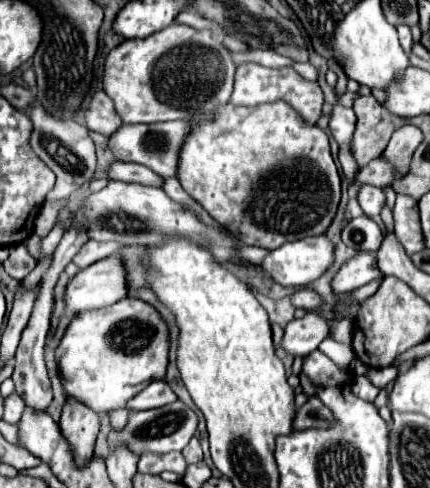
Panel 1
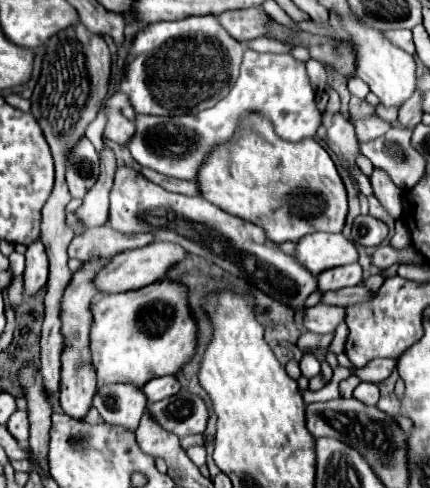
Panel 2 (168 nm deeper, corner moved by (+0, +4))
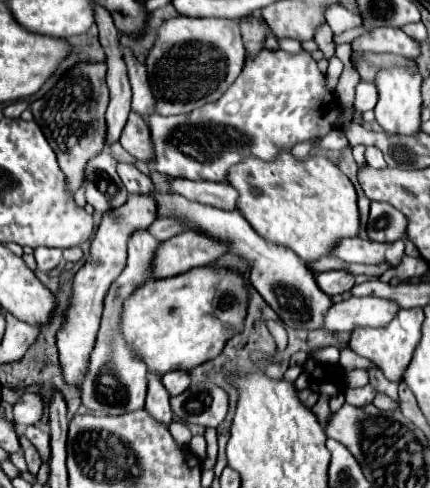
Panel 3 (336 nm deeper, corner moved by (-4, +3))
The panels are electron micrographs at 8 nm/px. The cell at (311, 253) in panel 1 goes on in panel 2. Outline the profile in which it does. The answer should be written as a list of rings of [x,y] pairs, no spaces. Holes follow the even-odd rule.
[[[314,232],[298,242],[296,260],[318,276],[328,268],[358,262],[358,248],[342,234]]]

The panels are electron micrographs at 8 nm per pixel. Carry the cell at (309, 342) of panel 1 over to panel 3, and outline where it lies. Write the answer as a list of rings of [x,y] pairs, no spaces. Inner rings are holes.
[[[350,297],[334,303],[324,317],[326,331],[352,331],[356,327],[382,327],[398,313],[394,301],[378,297]]]

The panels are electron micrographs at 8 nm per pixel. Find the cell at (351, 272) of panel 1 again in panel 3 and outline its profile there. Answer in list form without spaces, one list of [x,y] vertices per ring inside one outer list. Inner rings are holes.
[[[324,271],[316,275],[316,283],[326,295],[336,295],[350,291],[356,283],[356,277],[348,271]]]

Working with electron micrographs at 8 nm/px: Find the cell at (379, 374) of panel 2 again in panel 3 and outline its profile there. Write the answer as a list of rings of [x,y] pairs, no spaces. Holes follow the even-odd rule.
[[[340,349],[340,365],[346,369],[346,371],[352,371],[352,369],[364,369],[364,371],[370,371],[370,369],[376,369],[376,365],[370,361],[370,359],[364,359],[364,357],[358,357],[352,349]]]

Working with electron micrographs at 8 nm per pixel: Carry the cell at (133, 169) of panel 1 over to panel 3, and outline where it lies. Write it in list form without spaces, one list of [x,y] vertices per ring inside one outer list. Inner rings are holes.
[[[168,179],[168,185],[174,193],[180,193],[190,201],[212,205],[212,207],[218,207],[218,209],[236,209],[238,193],[228,183]]]

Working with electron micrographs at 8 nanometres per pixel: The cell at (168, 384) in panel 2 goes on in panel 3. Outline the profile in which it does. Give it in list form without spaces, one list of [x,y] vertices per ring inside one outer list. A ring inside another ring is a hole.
[[[172,371],[172,373],[162,375],[162,383],[164,383],[166,391],[174,397],[174,395],[180,395],[190,385],[190,377],[184,371]]]

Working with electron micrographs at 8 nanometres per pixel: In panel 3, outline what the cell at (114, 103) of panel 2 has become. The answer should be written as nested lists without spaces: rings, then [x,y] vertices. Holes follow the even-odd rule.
[[[130,113],[128,123],[122,131],[120,137],[120,145],[134,155],[138,161],[148,163],[152,159],[152,141],[150,141],[150,129],[146,125],[146,121],[136,113]]]

